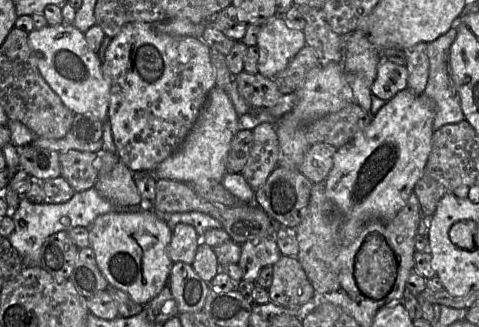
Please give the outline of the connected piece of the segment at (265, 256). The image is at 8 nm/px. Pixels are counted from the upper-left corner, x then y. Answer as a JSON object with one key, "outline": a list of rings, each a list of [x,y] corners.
{"outline":[[[273,238],[249,241],[241,244],[238,265],[243,279],[255,283],[262,268],[273,266],[281,257],[277,243]]]}

